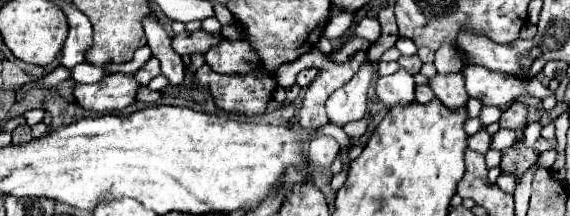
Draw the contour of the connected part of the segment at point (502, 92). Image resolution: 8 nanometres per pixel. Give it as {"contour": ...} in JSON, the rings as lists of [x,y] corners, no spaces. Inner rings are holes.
{"contour":[[[466,63],[462,69],[466,91],[470,97],[482,101],[482,105],[504,107],[518,99],[520,95],[532,95],[543,99],[552,95],[548,87],[544,87],[536,77],[532,81],[518,81],[514,77],[502,77],[502,73],[494,73],[482,65]]]}

